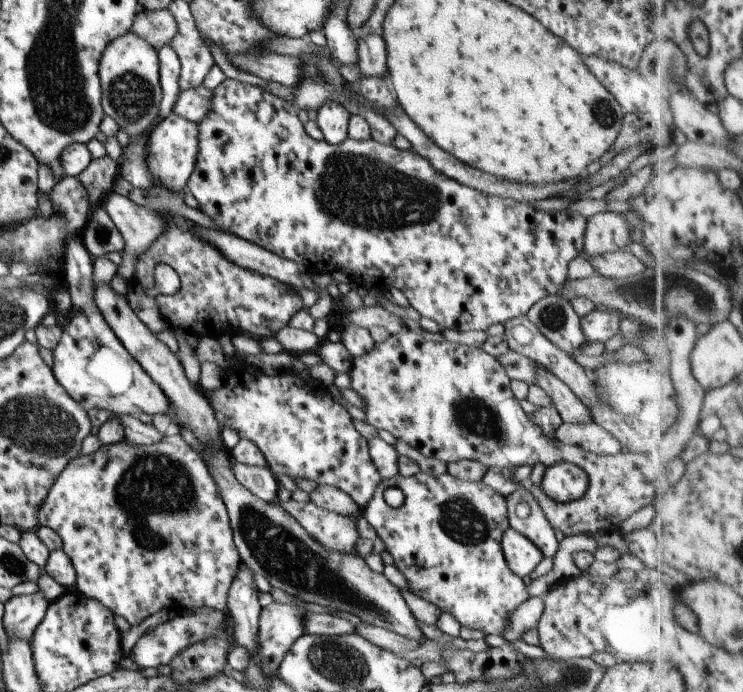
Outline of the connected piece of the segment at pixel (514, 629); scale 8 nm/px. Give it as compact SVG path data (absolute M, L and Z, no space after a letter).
M530 597L520 608L516 608L512 612L512 618L508 620L508 624L504 626L504 632L501 636L508 642L516 642L520 640L520 636L530 630L537 628L542 613L544 612L544 600L541 597Z

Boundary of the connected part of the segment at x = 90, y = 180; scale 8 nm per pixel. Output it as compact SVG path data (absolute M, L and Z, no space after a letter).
M106 155L100 159L92 159L86 170L78 174L76 180L80 180L80 186L86 188L84 192L88 192L88 202L95 208L113 192L112 186L118 176L120 176L119 164Z

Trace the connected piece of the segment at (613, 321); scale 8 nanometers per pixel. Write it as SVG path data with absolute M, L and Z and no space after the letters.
M594 309L588 316L581 317L581 329L586 338L586 343L600 342L616 336L620 333L619 322L621 314L616 311L614 314Z

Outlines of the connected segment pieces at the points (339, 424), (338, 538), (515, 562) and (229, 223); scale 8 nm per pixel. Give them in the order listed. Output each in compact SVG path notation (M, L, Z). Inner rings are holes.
M262 371L252 379L236 378L227 373L223 385L216 390L204 391L215 416L222 426L234 430L240 439L254 442L266 459L267 466L278 477L287 475L293 479L309 478L318 485L332 485L352 496L362 510L374 496L382 480L374 466L368 450L368 439L364 438L352 424L352 416L328 391L322 383L306 382L294 374Z
M279 502L279 505L302 524L302 528L324 548L344 552L356 553L356 542L359 534L357 528L358 517L342 516L316 506L310 502Z
M510 526L502 536L501 547L510 570L520 578L524 578L527 574L530 575L543 559L540 549L536 548L527 536L522 536Z
M226 79L213 90L212 106L208 114L196 123L198 126L198 148L196 168L188 179L187 186L192 196L198 201L198 209L215 222L224 232L232 233L247 241L285 259L301 263L311 273L332 272L344 268L353 278L368 290L374 287L374 262L384 262L386 268L392 268L392 274L385 279L386 284L396 286L404 292L412 308L418 310L422 317L434 320L442 328L452 330L488 330L492 324L504 324L519 316L524 316L541 298L558 295L560 286L567 280L568 265L575 256L584 253L585 228L587 219L578 212L551 211L545 212L533 208L529 203L514 199L487 195L483 192L460 184L448 178L413 150L400 150L396 146L385 145L370 138L354 140L347 138L340 144L332 145L326 140L316 140L306 133L304 124L298 118L298 110L290 101L284 100L266 89Z

